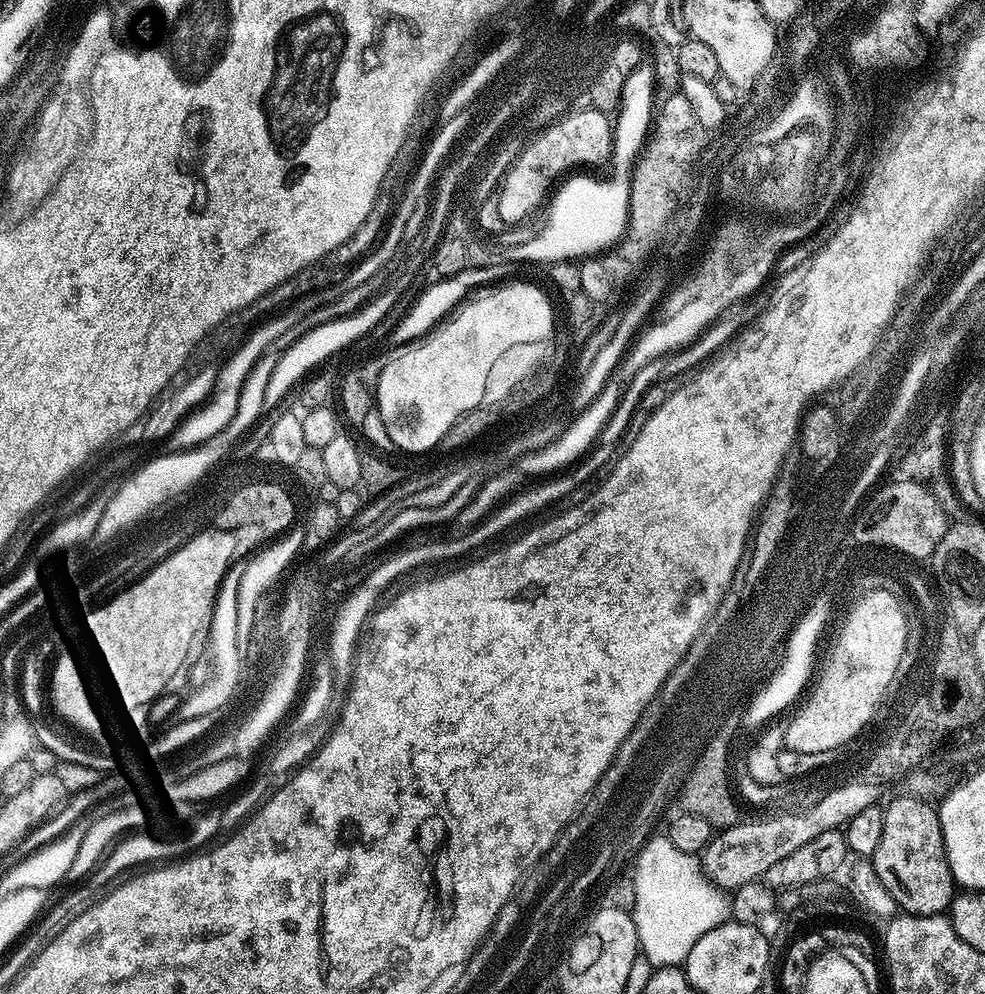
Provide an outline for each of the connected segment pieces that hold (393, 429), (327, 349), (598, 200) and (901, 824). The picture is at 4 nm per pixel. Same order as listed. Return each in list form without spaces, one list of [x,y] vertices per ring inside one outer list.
[[[500,282],[477,291],[471,298],[465,299],[443,323],[389,359],[377,384],[375,407],[378,412],[380,408],[384,432],[392,439],[394,447],[404,452],[431,453],[459,416],[479,405],[483,378],[489,364],[500,352],[515,343],[536,343],[549,339],[548,335],[552,332],[552,304],[547,294],[532,284],[512,283]]]
[[[393,292],[385,294],[380,297],[380,300],[376,300],[376,303],[371,303],[370,306],[362,306],[357,312],[351,312],[349,316],[343,316],[341,320],[332,320],[329,324],[307,329],[304,336],[293,339],[292,345],[284,351],[283,355],[277,357],[275,368],[271,372],[264,391],[264,408],[271,410],[272,407],[281,402],[290,388],[295,389],[309,373],[319,369],[321,367],[319,364],[323,360],[330,359],[335,352],[340,352],[343,348],[350,347],[355,340],[362,339],[375,324],[387,321],[390,315],[386,313],[385,309],[392,308],[391,302],[393,299],[395,299]]]
[[[641,62],[638,70],[634,70],[634,74],[630,74],[626,81],[624,100],[618,109],[619,116],[620,124],[618,120],[614,128],[611,159],[616,160],[616,172],[620,177],[613,184],[608,180],[586,181],[584,192],[588,195],[588,200],[568,200],[567,190],[557,187],[547,205],[548,221],[545,222],[544,229],[537,236],[522,241],[513,250],[513,261],[537,260],[540,264],[545,263],[544,265],[557,260],[576,262],[581,258],[595,257],[619,244],[625,228],[628,227],[628,175],[646,143],[650,125],[654,120],[652,68],[648,62]]]
[[[907,794],[885,803],[882,838],[870,858],[874,870],[878,870],[878,878],[882,878],[882,886],[895,898],[897,909],[910,916],[947,913],[954,899],[954,881],[944,849],[940,813],[928,804],[931,803],[927,799]]]

